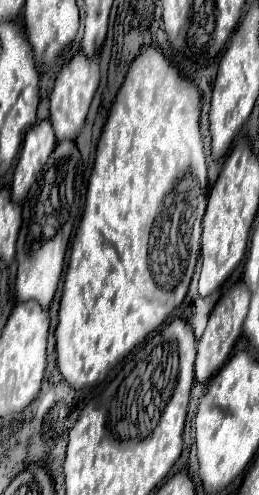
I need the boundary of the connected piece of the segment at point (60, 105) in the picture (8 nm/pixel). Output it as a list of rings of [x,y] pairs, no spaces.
[[[76,54],[68,64],[62,66],[56,82],[54,82],[54,90],[50,94],[50,122],[54,124],[54,132],[58,136],[58,142],[62,140],[74,140],[80,130],[86,124],[86,116],[88,116],[88,108],[90,102],[94,98],[94,92],[98,88],[100,82],[100,70],[98,70],[98,58],[92,56],[82,56]]]

